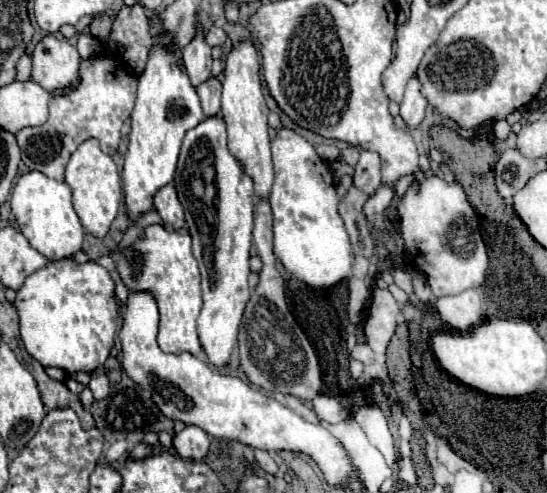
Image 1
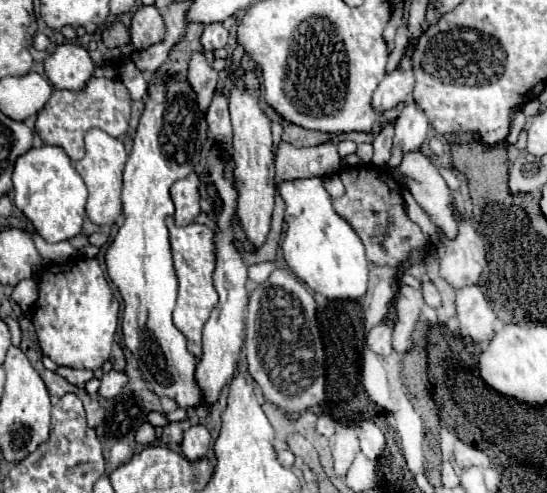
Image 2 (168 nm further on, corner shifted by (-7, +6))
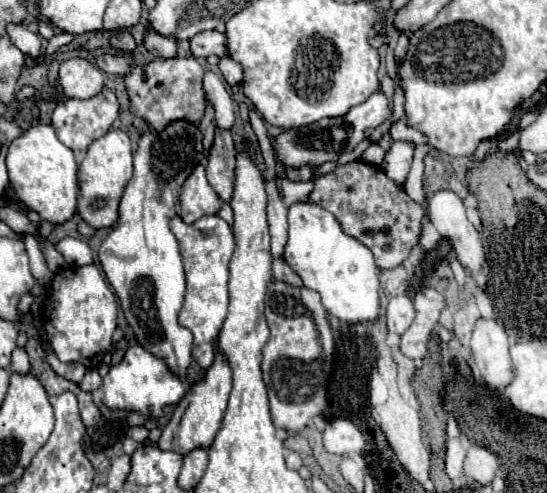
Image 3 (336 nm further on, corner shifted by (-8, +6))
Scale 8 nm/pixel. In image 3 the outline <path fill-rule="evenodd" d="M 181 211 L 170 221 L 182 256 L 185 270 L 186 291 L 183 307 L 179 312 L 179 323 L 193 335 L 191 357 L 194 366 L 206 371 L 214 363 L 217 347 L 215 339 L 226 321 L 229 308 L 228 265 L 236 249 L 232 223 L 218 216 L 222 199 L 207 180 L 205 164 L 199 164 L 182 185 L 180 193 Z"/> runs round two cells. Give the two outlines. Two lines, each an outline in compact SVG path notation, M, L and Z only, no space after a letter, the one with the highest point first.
M199 164L182 185L179 216L185 224L192 224L207 215L217 215L222 199L207 180L205 164Z
M177 215L169 226L178 242L185 270L185 300L179 312L179 323L192 332L191 357L194 366L206 371L214 363L217 354L215 339L226 321L229 308L228 265L236 249L235 234L232 223L218 215L203 216L192 224L185 224Z

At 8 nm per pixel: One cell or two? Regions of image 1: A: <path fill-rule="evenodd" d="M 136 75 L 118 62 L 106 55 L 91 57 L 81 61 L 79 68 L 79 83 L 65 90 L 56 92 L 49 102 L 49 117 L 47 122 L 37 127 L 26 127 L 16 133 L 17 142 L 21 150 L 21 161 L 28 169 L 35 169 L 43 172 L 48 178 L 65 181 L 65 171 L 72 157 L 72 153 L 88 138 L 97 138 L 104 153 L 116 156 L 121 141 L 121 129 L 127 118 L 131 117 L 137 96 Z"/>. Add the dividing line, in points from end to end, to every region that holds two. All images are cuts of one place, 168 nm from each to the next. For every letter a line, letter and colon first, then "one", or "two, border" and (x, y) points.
A: one

